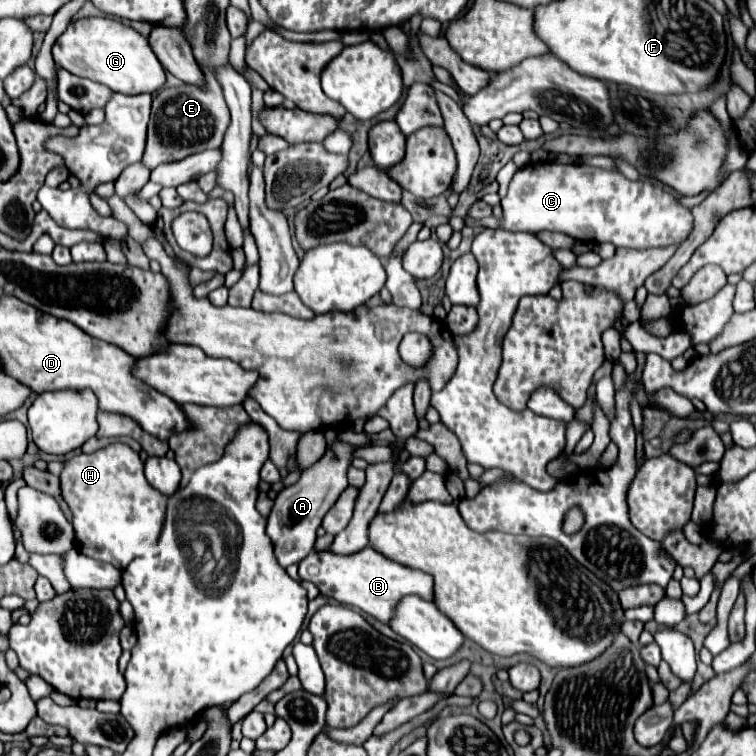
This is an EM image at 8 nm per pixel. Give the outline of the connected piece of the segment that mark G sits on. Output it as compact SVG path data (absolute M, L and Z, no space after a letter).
M81 18L71 22L53 44L53 60L75 76L105 84L119 94L153 94L165 82L165 68L147 38L113 18Z

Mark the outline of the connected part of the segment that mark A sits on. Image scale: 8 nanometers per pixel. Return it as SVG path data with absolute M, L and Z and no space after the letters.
M335 438L331 442L331 448L311 468L301 472L299 482L283 488L277 494L273 510L267 518L267 534L275 546L275 558L283 568L301 562L313 550L315 532L321 526L323 516L327 514L327 510L335 504L339 494L349 484L347 482L347 470L351 466L355 450L357 448L353 444Z

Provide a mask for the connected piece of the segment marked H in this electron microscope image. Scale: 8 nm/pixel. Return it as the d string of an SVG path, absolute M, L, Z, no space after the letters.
M115 442L93 454L77 454L65 460L61 470L61 496L69 504L75 544L85 556L109 562L119 570L157 544L167 496L157 492L143 474L143 462L127 444Z

